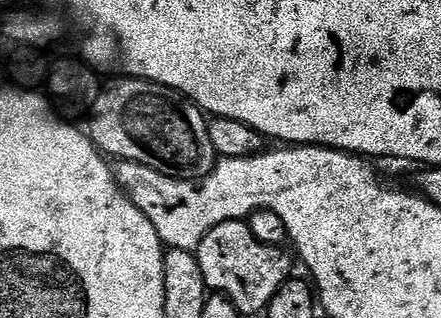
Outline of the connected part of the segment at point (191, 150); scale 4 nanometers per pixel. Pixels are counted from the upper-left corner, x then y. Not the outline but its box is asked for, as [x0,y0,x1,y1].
[88,76,216,181]

